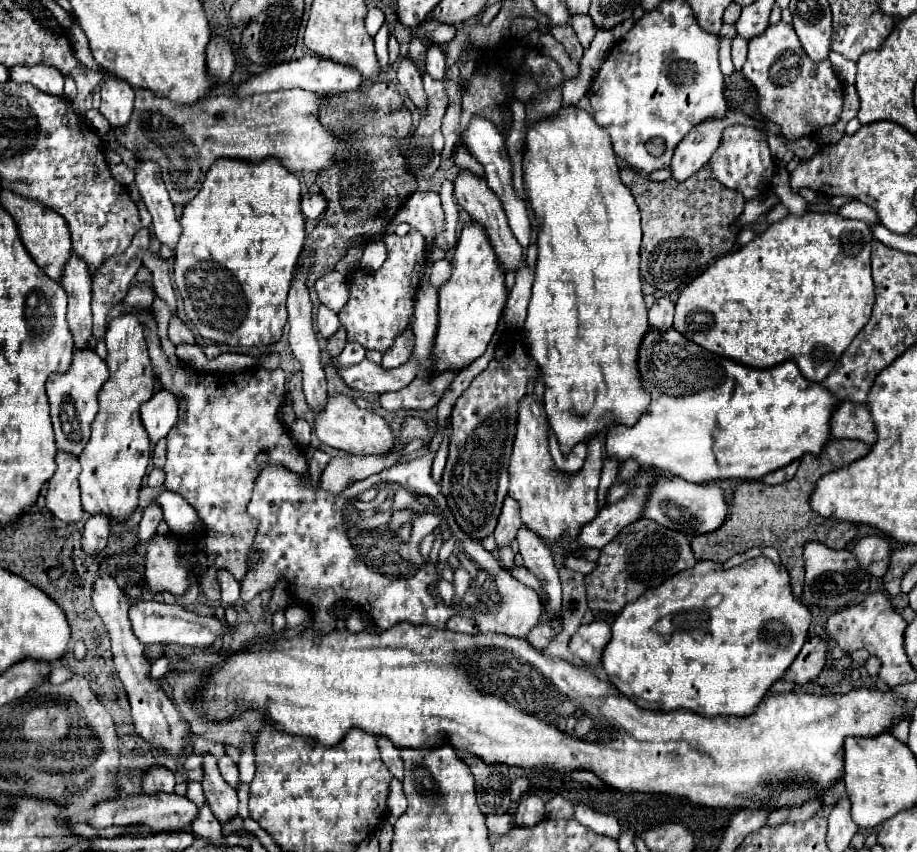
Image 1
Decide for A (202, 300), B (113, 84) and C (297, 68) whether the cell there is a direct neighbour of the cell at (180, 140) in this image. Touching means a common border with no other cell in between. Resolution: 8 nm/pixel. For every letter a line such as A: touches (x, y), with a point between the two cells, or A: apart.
A: touches (244, 161)
B: touches (130, 114)
C: touches (275, 91)

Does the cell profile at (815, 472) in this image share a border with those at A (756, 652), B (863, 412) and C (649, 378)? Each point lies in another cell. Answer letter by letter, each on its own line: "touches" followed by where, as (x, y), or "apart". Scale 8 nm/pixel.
A: touches (755, 547)
B: touches (852, 439)
C: touches (816, 454)

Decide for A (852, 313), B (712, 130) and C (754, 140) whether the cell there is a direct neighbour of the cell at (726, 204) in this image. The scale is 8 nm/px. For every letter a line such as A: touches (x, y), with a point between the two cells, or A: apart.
A: touches (709, 265)
B: touches (690, 176)
C: touches (724, 184)

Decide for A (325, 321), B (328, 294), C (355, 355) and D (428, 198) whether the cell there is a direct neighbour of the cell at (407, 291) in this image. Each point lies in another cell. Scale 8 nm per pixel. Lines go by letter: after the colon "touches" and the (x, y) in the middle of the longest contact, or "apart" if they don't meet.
A: touches (339, 319)
B: touches (348, 294)
C: touches (358, 344)
D: touches (421, 234)

